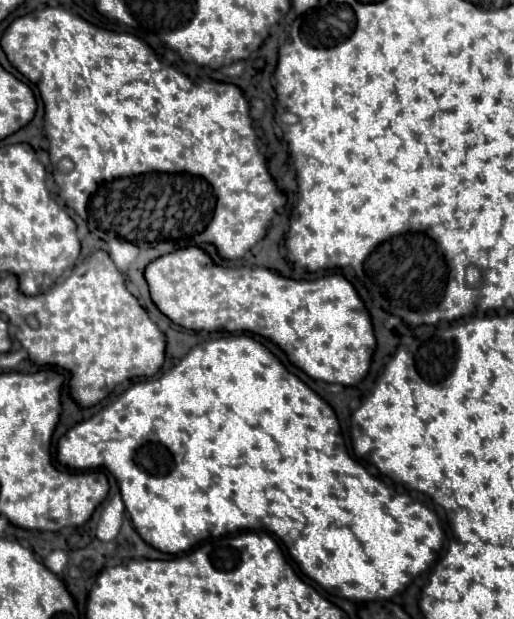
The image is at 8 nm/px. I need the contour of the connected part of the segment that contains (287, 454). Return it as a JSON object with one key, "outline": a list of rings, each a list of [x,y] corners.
{"outline":[[[230,335],[222,339],[204,341],[196,345],[194,349],[190,349],[190,353],[180,361],[180,365],[176,365],[168,373],[156,379],[134,383],[110,407],[74,425],[64,437],[60,437],[58,461],[78,471],[84,471],[84,469],[110,471],[118,481],[126,511],[130,513],[130,519],[136,531],[146,543],[150,543],[154,549],[162,553],[172,553],[172,555],[186,553],[204,539],[220,537],[228,533],[268,531],[286,545],[292,559],[300,565],[300,569],[310,579],[314,579],[320,587],[328,591],[336,591],[338,595],[352,599],[352,601],[390,599],[400,589],[404,589],[414,577],[418,577],[422,571],[430,567],[430,563],[440,553],[442,541],[444,541],[444,529],[442,529],[438,515],[432,509],[428,509],[422,501],[420,503],[414,501],[408,493],[398,493],[396,489],[386,487],[380,479],[372,477],[360,463],[356,463],[346,451],[344,439],[340,435],[340,423],[336,419],[334,409],[320,395],[316,395],[308,385],[304,385],[294,373],[290,373],[270,349],[266,349],[260,341],[248,335]]]}

